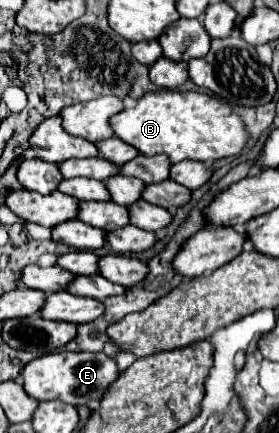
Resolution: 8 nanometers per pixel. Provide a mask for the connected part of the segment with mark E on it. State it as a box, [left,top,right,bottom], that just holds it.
[22,352,118,406]

